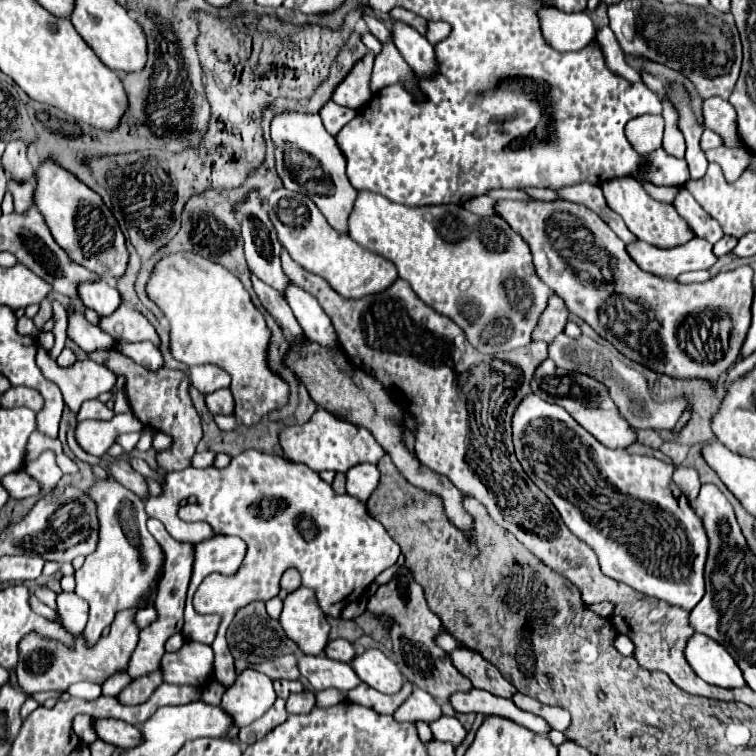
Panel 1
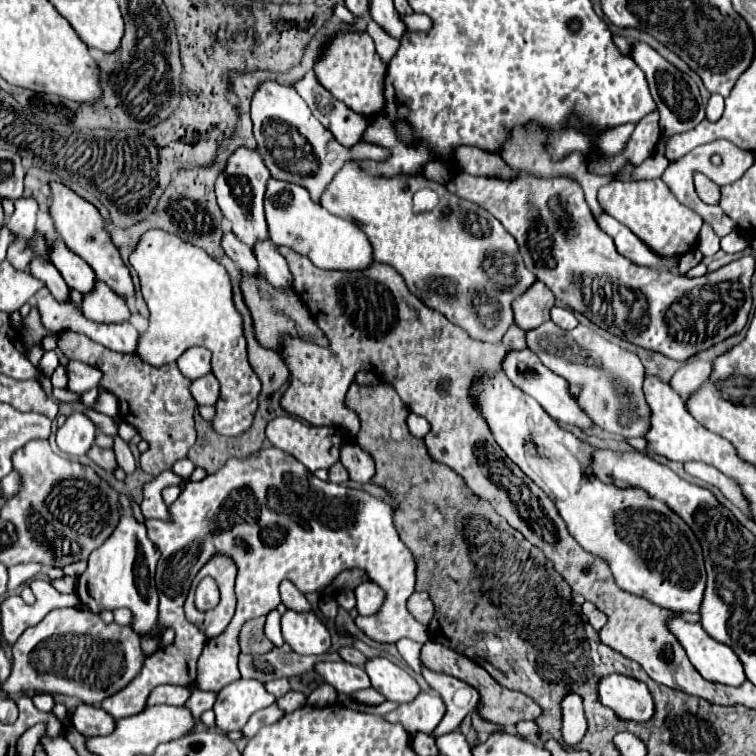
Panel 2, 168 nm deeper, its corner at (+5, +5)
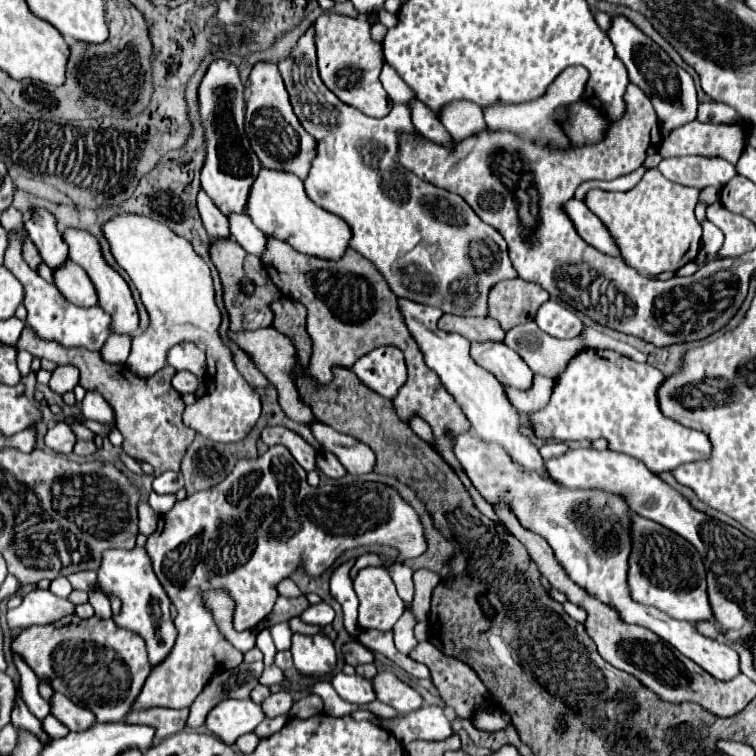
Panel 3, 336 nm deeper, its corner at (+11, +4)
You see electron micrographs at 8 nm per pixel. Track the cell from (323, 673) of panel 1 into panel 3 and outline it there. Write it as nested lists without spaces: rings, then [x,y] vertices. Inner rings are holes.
[[[336,672],[332,676],[334,690],[350,704],[370,704],[376,700],[376,692],[370,680],[364,680],[362,676],[348,676],[344,672]]]

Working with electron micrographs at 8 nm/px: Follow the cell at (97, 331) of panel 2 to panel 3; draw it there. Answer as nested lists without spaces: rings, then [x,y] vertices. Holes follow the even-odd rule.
[[[10,234],[10,246],[6,250],[4,266],[22,282],[24,286],[24,306],[28,310],[26,326],[36,334],[40,340],[54,340],[64,348],[88,348],[100,350],[106,338],[110,336],[110,314],[104,312],[100,306],[80,308],[68,302],[54,284],[48,284],[40,278],[22,258],[22,238],[18,234]]]

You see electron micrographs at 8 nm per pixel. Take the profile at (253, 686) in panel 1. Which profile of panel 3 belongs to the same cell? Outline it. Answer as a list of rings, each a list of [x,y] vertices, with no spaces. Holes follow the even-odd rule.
[[[224,700],[206,718],[206,728],[232,746],[238,736],[254,732],[264,720],[262,706],[252,700]]]

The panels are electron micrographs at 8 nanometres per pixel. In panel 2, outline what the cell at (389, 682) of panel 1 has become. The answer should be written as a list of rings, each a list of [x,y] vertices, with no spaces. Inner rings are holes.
[[[386,657],[368,659],[364,671],[368,673],[372,687],[378,693],[382,693],[388,701],[406,703],[412,701],[420,691],[416,679],[410,673],[406,673],[402,667],[388,661]]]

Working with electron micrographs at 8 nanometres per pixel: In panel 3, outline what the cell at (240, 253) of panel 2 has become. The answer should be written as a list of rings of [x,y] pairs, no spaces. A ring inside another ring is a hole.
[[[200,190],[196,196],[196,204],[204,222],[204,228],[208,232],[210,238],[228,238],[230,230],[228,230],[228,218],[224,218],[224,214],[216,208],[216,204],[212,202],[212,198]]]

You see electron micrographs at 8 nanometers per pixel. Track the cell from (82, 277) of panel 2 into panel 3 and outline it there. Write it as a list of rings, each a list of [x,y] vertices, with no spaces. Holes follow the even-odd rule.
[[[46,208],[34,209],[32,218],[26,218],[24,228],[50,268],[58,268],[66,262],[68,244],[64,244],[62,232],[56,228],[56,218]]]

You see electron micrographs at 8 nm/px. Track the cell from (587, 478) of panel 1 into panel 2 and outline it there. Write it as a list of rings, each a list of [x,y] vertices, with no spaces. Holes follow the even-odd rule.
[[[504,373],[476,383],[474,397],[496,443],[554,501],[570,535],[610,565],[620,589],[642,595],[664,609],[698,611],[706,585],[702,549],[690,527],[666,503],[650,499],[638,487],[614,487],[588,475],[590,455],[598,447],[560,427],[540,403],[518,391]],[[626,497],[632,497],[632,507],[626,505]]]

